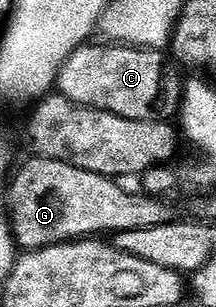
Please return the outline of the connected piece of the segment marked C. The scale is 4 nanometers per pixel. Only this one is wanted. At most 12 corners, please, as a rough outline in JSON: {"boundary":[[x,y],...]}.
{"boundary":[[80,47],[59,94],[130,121],[166,123],[182,102],[164,51]]}

